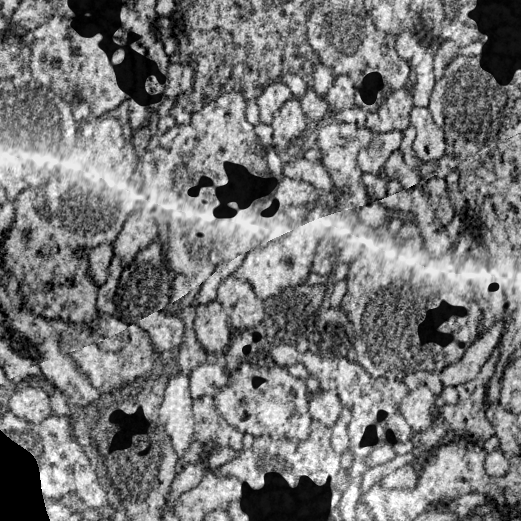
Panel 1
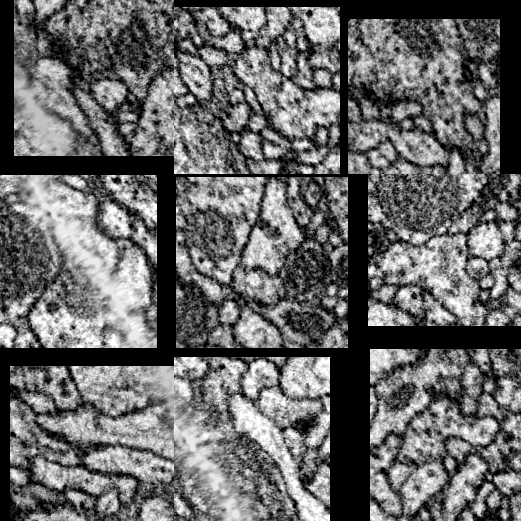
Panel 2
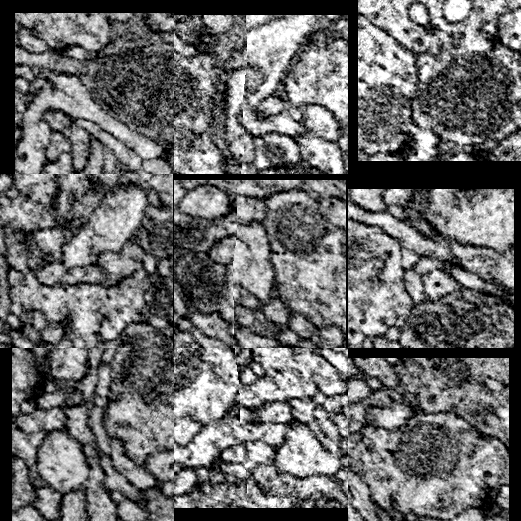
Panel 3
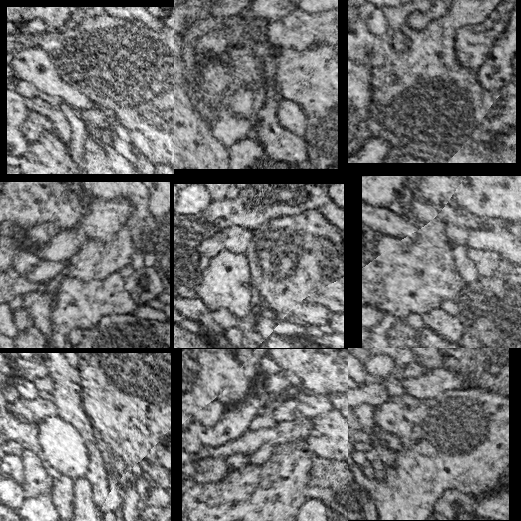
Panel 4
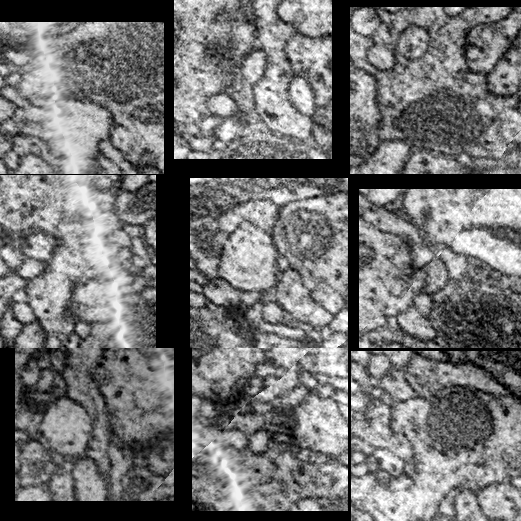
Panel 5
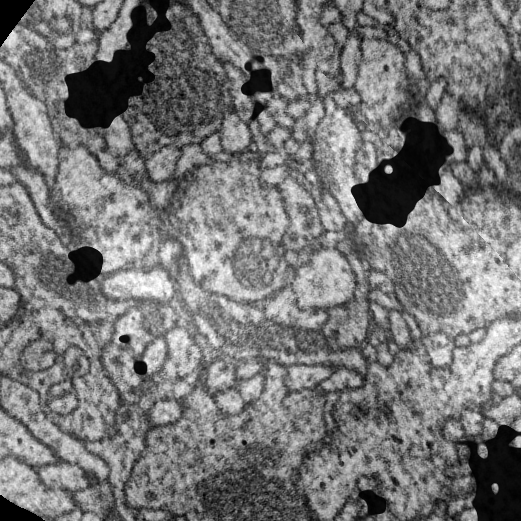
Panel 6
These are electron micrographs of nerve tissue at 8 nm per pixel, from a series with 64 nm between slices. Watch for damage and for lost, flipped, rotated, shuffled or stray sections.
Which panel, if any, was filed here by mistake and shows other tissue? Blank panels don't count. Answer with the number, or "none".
none

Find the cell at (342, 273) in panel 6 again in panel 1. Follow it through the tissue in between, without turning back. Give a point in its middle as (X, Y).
(286, 262)

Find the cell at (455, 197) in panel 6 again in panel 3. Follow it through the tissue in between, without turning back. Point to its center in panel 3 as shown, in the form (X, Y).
(183, 431)

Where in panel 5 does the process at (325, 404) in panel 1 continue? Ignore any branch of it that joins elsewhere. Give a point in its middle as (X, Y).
(31, 268)

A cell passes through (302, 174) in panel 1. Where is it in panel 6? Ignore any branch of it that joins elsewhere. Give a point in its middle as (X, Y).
(271, 175)

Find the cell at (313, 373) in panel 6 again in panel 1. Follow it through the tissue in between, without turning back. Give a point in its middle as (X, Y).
(212, 330)

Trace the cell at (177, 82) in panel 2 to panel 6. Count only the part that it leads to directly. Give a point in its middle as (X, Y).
(236, 137)

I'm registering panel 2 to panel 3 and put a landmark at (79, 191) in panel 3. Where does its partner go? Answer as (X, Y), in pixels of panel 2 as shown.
(388, 403)

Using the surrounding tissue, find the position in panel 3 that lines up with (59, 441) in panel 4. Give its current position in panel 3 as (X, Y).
(58, 453)

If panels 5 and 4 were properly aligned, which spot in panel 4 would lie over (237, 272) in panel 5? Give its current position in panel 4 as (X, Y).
(212, 294)

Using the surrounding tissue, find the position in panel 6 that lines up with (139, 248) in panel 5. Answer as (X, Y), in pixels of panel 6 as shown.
(376, 333)

